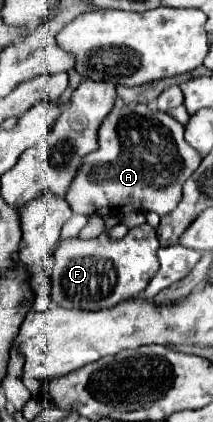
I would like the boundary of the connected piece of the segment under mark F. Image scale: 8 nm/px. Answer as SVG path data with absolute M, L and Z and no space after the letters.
M115 219L105 221L105 229L95 239L61 239L53 253L53 273L51 273L51 299L61 307L79 307L79 309L109 309L121 299L139 297L147 283L153 279L153 273L159 269L157 249L159 239L155 229L149 223L129 229L123 239L111 239L109 231L113 229Z

